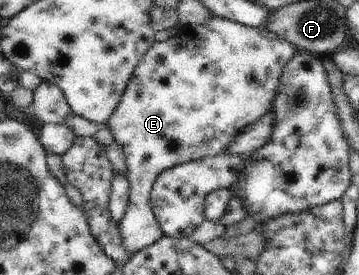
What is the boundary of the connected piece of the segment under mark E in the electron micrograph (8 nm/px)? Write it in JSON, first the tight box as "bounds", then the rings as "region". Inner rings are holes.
{"bounds":[105,16,297,257],"region":[[[215,16],[208,21],[206,25],[186,25],[179,31],[179,33],[166,41],[155,41],[153,43],[153,46],[149,48],[145,53],[145,56],[141,58],[137,68],[133,71],[133,76],[131,77],[129,84],[125,87],[117,108],[113,111],[107,124],[105,124],[111,129],[114,140],[121,144],[121,148],[123,148],[123,152],[125,153],[128,168],[128,173],[126,174],[126,179],[130,184],[128,205],[118,226],[120,229],[120,235],[122,236],[123,246],[128,252],[129,257],[132,257],[140,250],[155,244],[155,242],[164,235],[161,226],[159,226],[159,223],[155,218],[150,201],[150,192],[152,191],[155,179],[164,170],[174,167],[175,165],[198,161],[203,157],[216,157],[217,155],[222,155],[230,148],[232,142],[236,139],[236,136],[240,134],[241,130],[248,127],[250,124],[257,122],[260,118],[263,118],[263,116],[265,116],[269,111],[273,112],[282,72],[284,71],[285,65],[296,55],[296,53],[297,50],[292,44],[279,38],[276,34],[268,33],[265,28],[248,27],[236,23],[235,21]]]}

